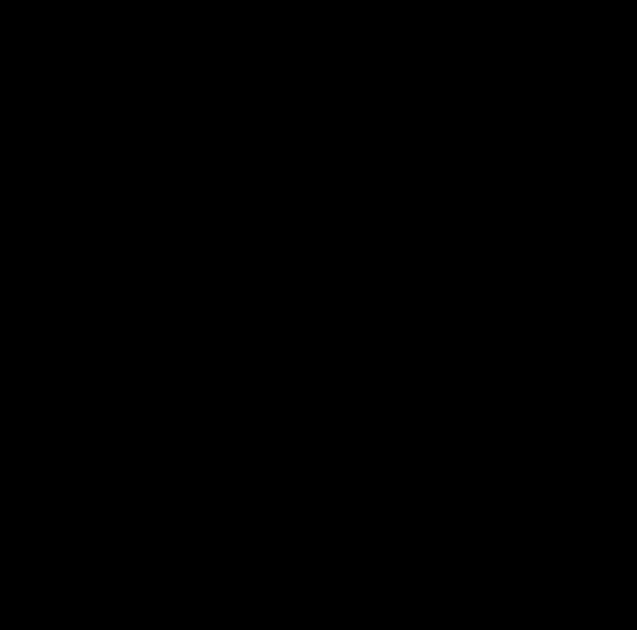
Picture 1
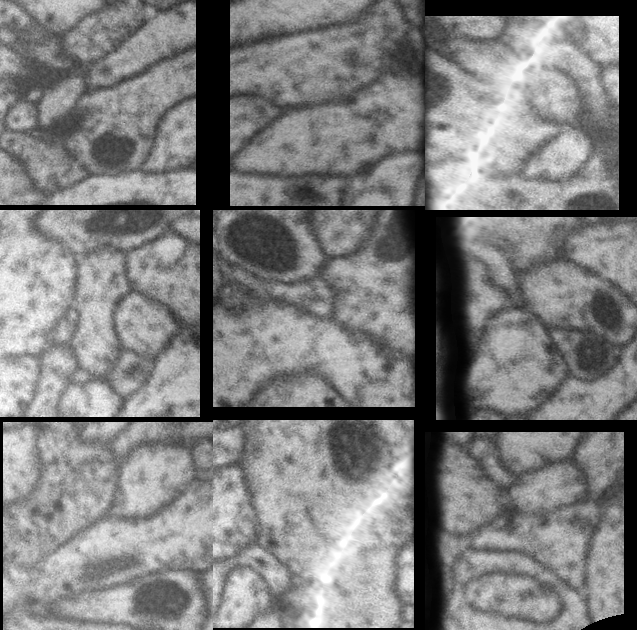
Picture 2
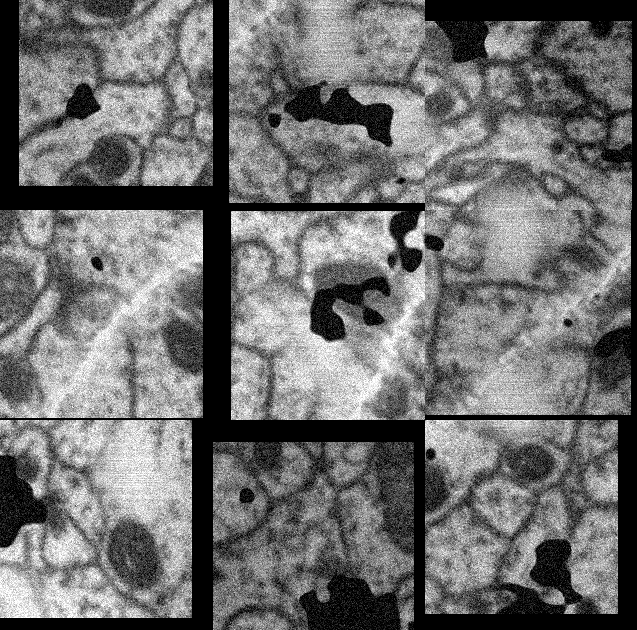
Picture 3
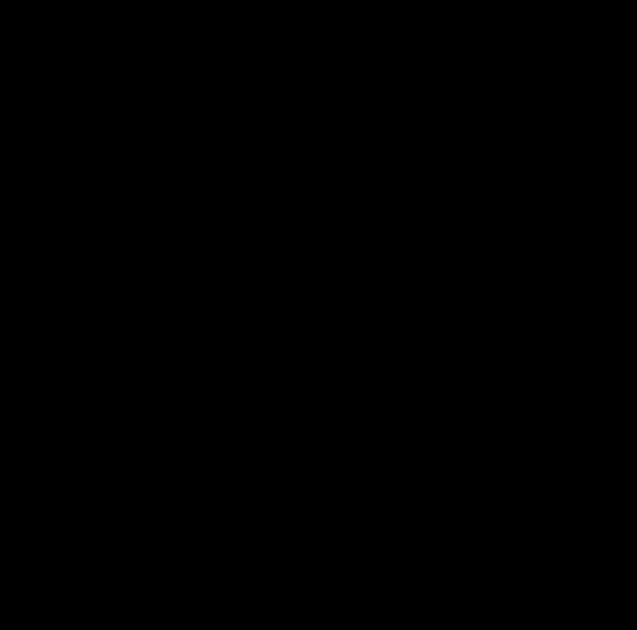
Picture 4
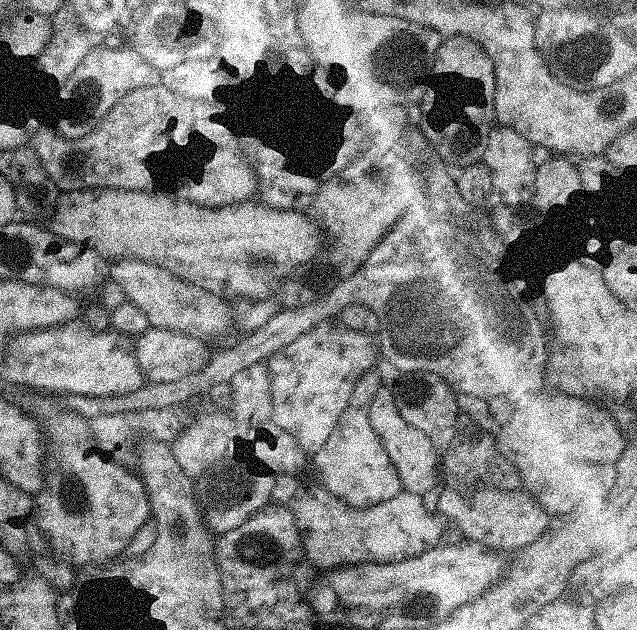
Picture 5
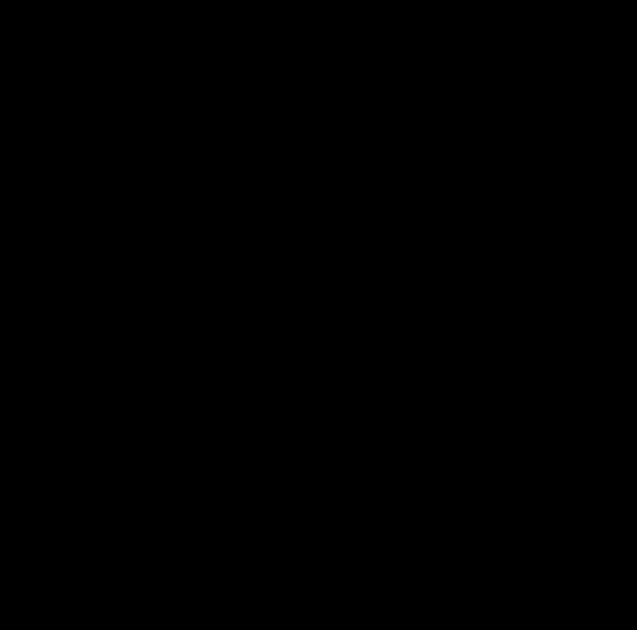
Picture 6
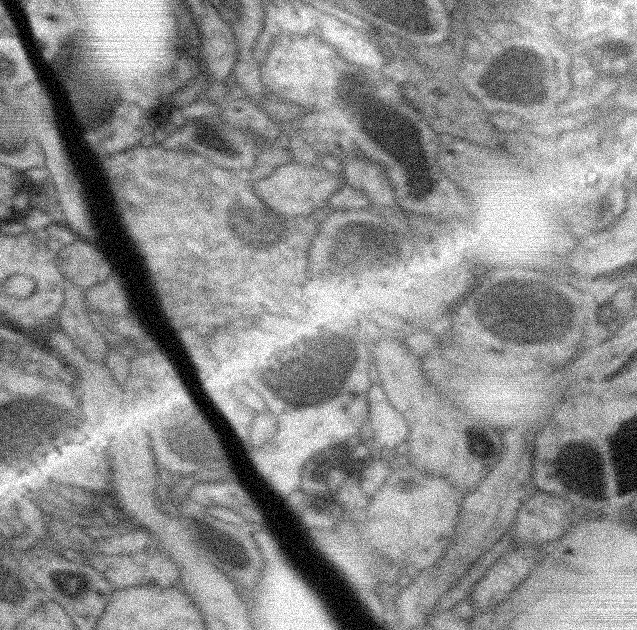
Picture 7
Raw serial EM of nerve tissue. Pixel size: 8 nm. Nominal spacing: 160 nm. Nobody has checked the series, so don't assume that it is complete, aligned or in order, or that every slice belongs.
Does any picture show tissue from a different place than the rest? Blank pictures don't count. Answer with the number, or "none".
7

